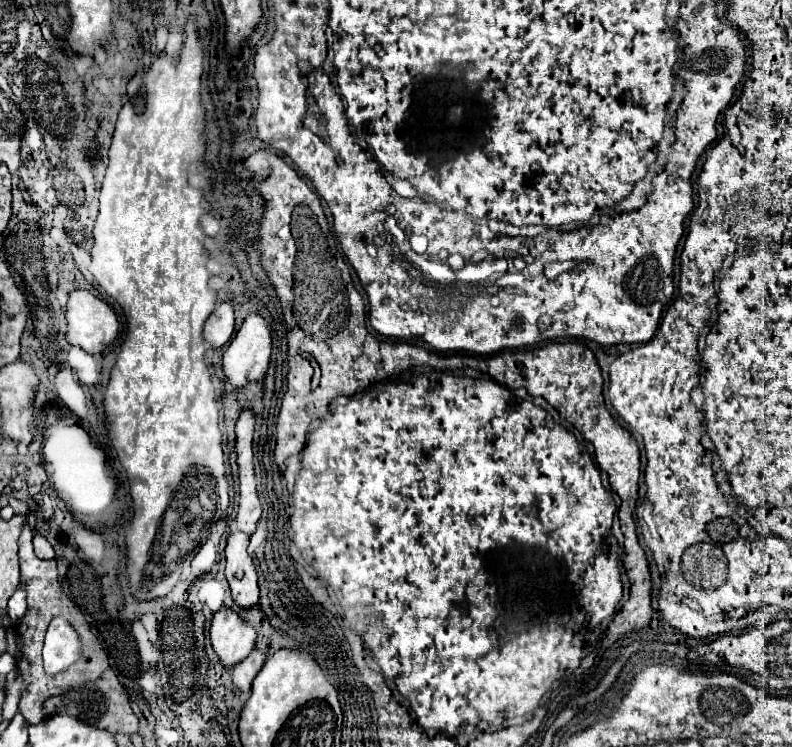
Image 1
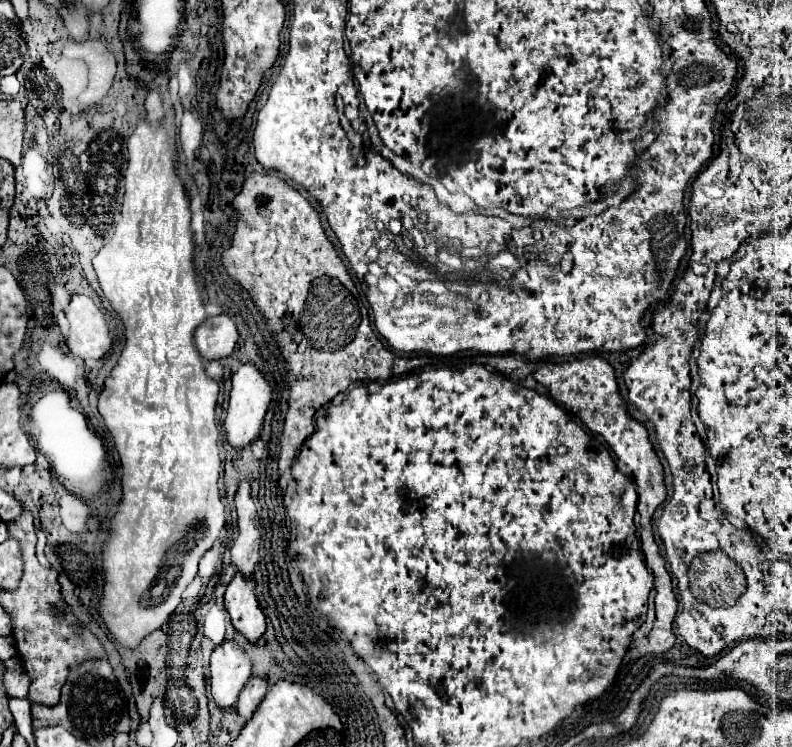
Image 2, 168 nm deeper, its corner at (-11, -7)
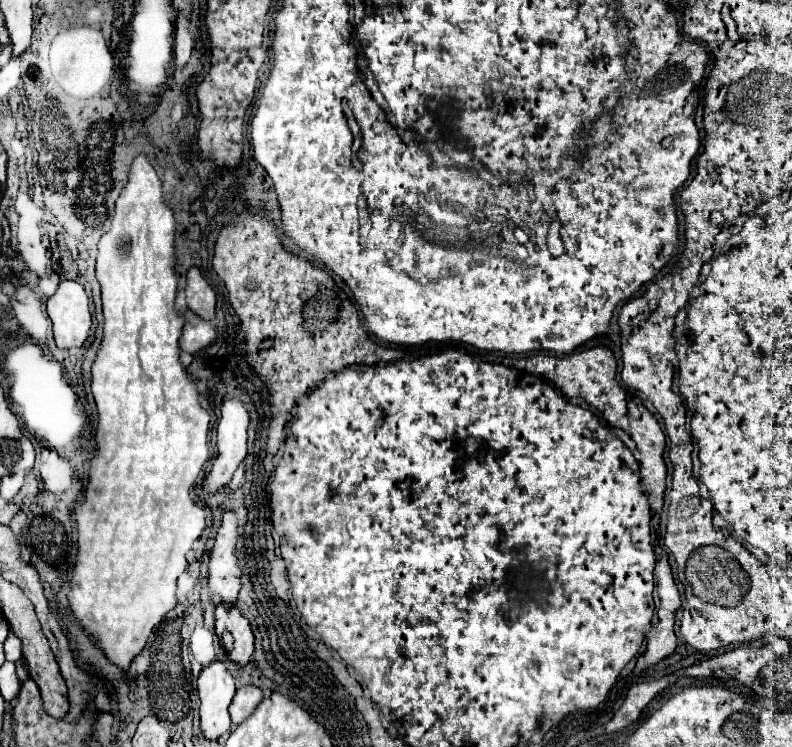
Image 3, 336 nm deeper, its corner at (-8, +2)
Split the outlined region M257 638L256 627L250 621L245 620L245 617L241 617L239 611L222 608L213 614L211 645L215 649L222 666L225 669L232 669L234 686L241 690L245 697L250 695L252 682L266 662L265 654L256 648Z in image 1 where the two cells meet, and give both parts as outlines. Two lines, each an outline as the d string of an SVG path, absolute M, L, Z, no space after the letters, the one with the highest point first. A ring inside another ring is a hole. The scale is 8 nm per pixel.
M222 608L219 612L213 614L211 645L225 669L232 669L235 667L235 664L247 658L256 647L257 638L256 627L250 621L245 620L245 617L241 617L239 611L232 610L231 608Z
M255 647L247 658L242 659L232 668L234 686L241 690L243 696L250 695L252 682L264 666L264 662L266 662L265 654Z

